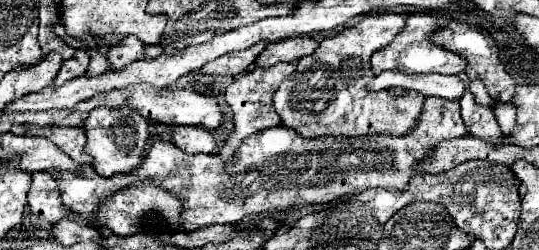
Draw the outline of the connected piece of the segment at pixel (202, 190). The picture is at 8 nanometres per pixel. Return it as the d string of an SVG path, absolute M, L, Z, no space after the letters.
M426 98L424 102L424 112L420 116L420 124L408 132L402 138L396 136L364 136L364 138L338 138L338 136L326 136L326 138L304 138L296 134L288 126L276 126L268 128L264 132L258 132L256 136L250 136L244 140L244 144L236 152L234 164L222 164L218 154L186 154L180 148L172 146L172 142L166 140L156 140L148 156L144 158L144 164L136 172L130 174L120 174L120 176L110 176L110 178L100 178L100 174L92 172L88 174L88 166L82 168L82 172L56 172L52 174L58 178L60 194L64 206L70 210L78 212L82 220L98 228L98 222L94 220L94 212L98 204L114 194L116 190L134 184L136 180L142 178L158 178L164 188L170 192L180 194L184 200L184 218L182 218L182 228L184 230L198 230L210 224L236 224L244 220L250 214L260 214L260 212L272 212L272 210L284 210L284 208L302 208L310 204L324 204L338 200L346 194L356 194L372 188L384 188L384 190L404 190L408 188L408 180L416 176L420 160L424 156L432 154L436 144L452 138L462 138L468 134L468 128L460 116L460 102L458 100L444 100L444 98Z

